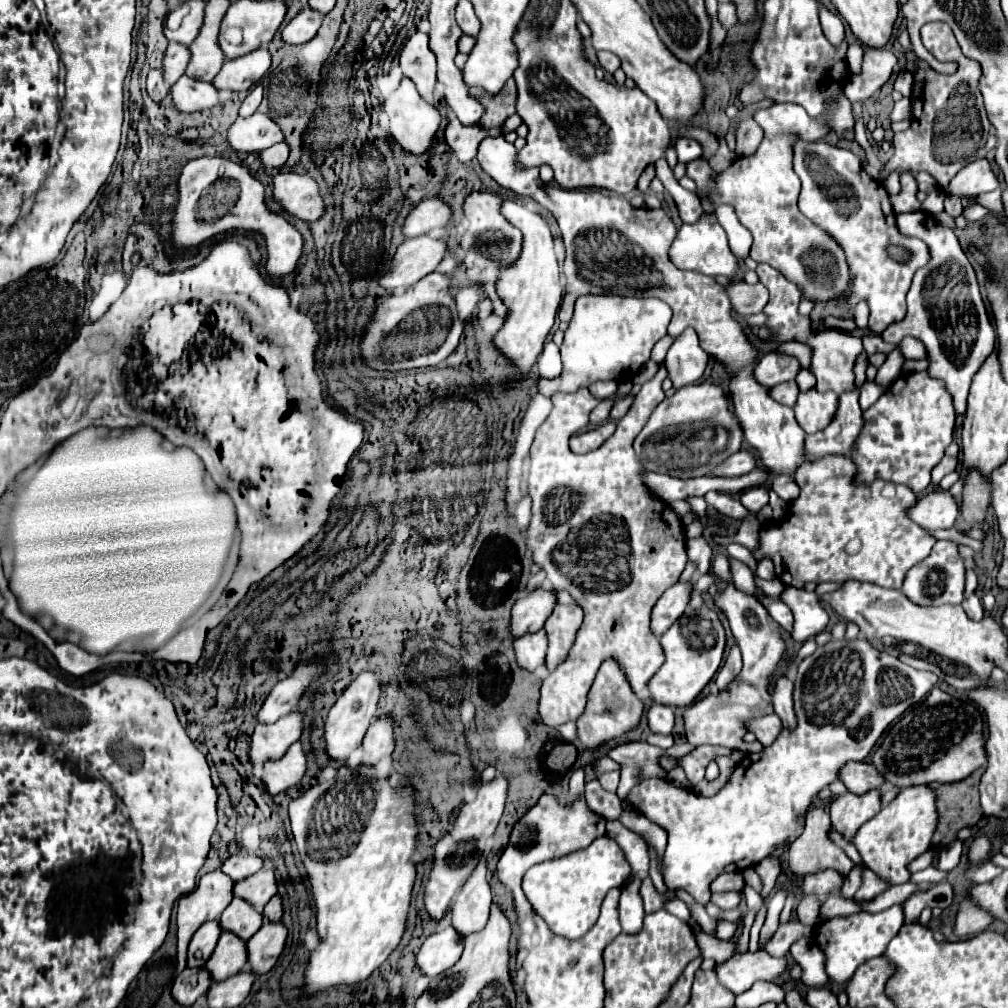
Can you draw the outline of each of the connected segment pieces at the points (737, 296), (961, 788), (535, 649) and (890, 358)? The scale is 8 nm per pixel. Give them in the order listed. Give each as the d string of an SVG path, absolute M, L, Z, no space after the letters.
M733 280L733 284L725 286L725 288L727 288L727 294L731 298L733 310L741 316L763 312L767 298L769 298L769 292L763 288L761 282L755 286L749 286L743 280Z
M979 768L961 782L933 784L939 808L939 826L933 834L935 848L945 848L955 840L957 830L961 830L963 826L977 824L983 818L977 790L983 772L985 768Z
M545 630L527 632L525 636L519 636L513 644L517 664L529 672L535 672L541 664L545 664L545 652L547 652L547 636Z
M893 348L893 350L887 354L887 360L883 362L883 366L879 368L875 382L879 382L881 386L889 388L889 386L899 378L901 368L903 368L903 362L905 362L905 356L901 354L901 350L899 350L899 348Z

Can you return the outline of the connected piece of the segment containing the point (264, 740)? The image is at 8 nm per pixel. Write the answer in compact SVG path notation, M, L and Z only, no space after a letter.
M291 712L273 724L257 724L251 740L251 762L277 760L285 750L301 738L303 714Z

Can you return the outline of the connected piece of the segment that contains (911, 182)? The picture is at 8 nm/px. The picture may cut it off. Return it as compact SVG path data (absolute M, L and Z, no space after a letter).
M901 174L901 192L897 196L890 196L890 203L896 214L920 210L917 182L913 174Z

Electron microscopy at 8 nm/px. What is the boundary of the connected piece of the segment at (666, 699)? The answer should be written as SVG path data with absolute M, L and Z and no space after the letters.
M687 610L663 636L661 646L665 652L665 664L657 670L657 674L649 680L651 698L665 706L685 708L689 706L697 694L705 688L705 684L717 672L723 648L725 648L725 630L715 610Z

